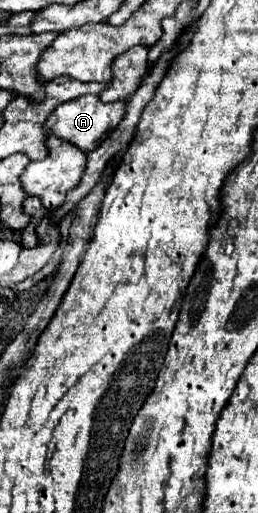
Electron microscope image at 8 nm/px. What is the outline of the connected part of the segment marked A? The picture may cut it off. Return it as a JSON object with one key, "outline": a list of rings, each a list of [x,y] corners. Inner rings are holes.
{"outline":[[[83,95],[79,99],[65,101],[63,105],[59,105],[51,113],[51,117],[47,117],[47,125],[43,125],[43,129],[47,129],[49,135],[75,145],[83,153],[89,153],[101,145],[101,141],[115,129],[115,125],[119,125],[123,115],[125,115],[125,101],[101,103],[97,95]]]}

